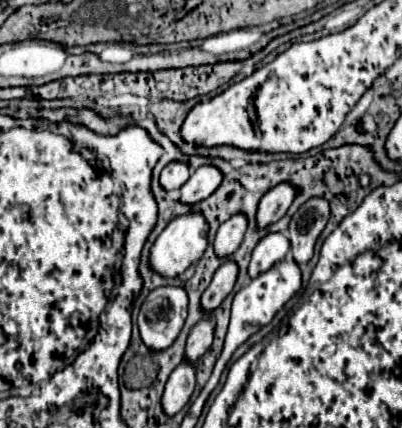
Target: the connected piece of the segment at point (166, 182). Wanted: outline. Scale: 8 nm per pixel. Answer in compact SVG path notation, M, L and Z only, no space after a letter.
M171 162L171 164L167 164L161 170L159 184L161 184L161 188L165 188L165 192L171 192L171 190L181 188L187 182L189 174L191 174L191 170L189 170L187 164L183 164L183 162Z

